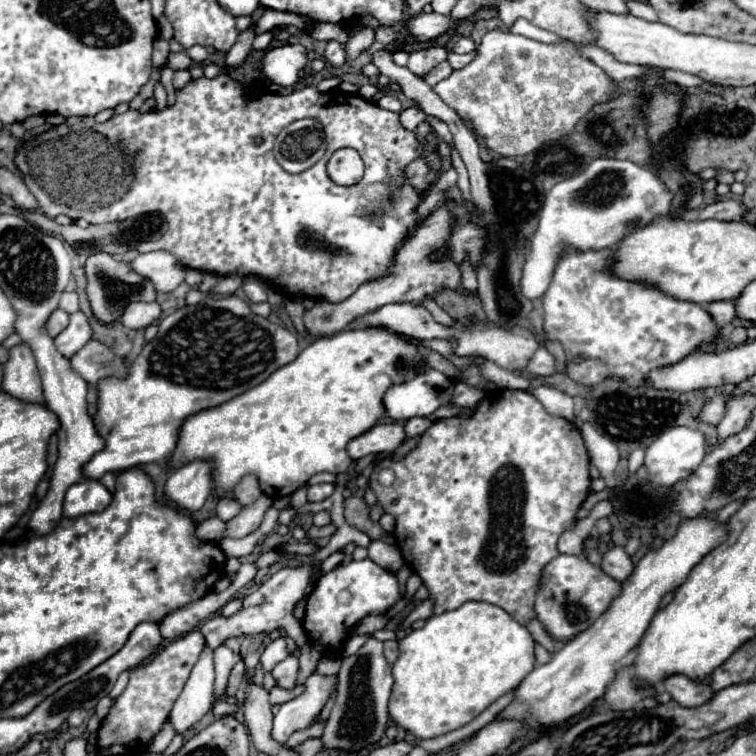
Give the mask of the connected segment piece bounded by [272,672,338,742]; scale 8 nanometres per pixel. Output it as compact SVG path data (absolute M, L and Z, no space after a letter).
M312 672L304 682L304 692L298 698L282 704L280 712L274 716L274 740L286 742L288 736L292 736L296 730L312 726L316 716L320 716L328 704L336 682L338 676L322 676L318 672Z

